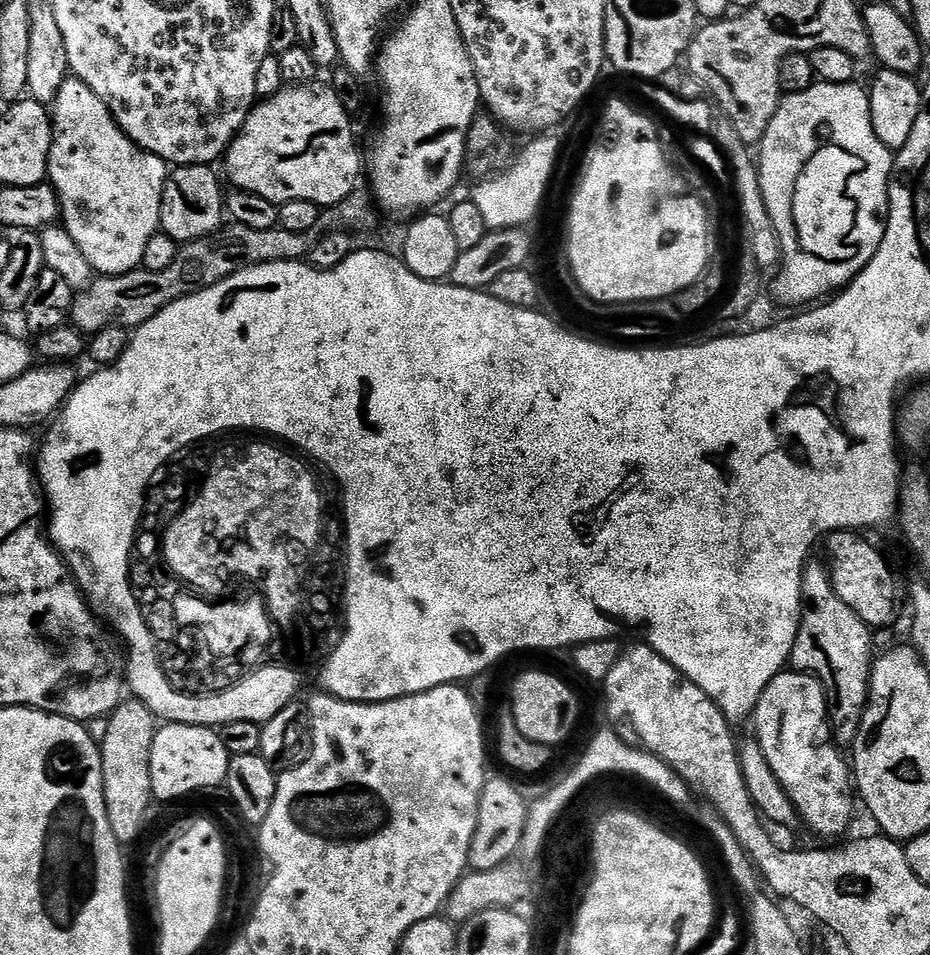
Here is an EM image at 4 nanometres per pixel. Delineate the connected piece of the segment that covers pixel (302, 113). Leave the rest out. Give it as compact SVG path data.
M284 86L279 92L273 96L261 99L256 107L252 109L252 113L246 118L246 122L242 126L242 130L233 138L231 146L226 153L226 161L228 160L228 180L232 183L233 189L242 192L252 192L256 196L260 196L263 200L269 200L274 205L288 203L291 200L305 200L317 205L321 210L327 210L343 205L348 195L356 188L356 179L362 176L362 152L356 149L356 140L352 137L352 120L353 117L344 108L343 102L340 101L340 93L331 87L316 88L317 86Z

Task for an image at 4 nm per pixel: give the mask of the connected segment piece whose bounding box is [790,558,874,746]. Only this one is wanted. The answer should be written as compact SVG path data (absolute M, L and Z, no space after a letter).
M809 559L804 566L802 578L802 599L804 599L804 612L800 615L800 629L798 638L794 642L794 650L790 661L791 667L797 672L806 672L809 676L818 678L824 687L828 699L828 718L832 721L834 739L841 746L850 746L856 741L860 723L864 717L864 708L868 704L868 683L872 681L872 636L873 629L868 627L838 594L832 585L832 574L823 559Z

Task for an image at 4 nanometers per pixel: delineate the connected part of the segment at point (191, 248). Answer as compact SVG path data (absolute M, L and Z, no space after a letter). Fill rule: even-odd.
M225 223L203 240L190 240L174 258L174 266L166 270L146 272L137 270L121 276L100 276L87 288L77 291L72 301L70 323L79 332L91 334L107 328L141 328L154 314L161 312L170 302L181 300L202 288L209 288L230 278L243 268L270 262L303 261L322 237L319 227L305 233L291 233L279 226L270 230L250 230L250 226Z

